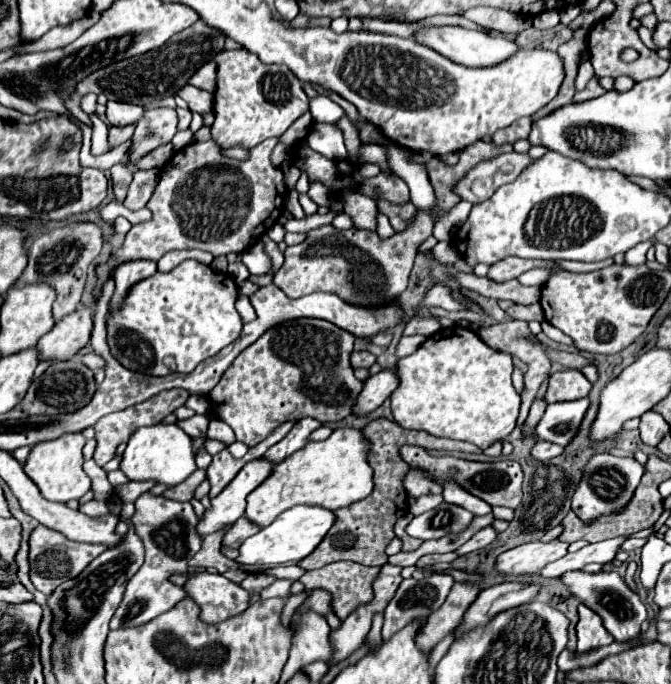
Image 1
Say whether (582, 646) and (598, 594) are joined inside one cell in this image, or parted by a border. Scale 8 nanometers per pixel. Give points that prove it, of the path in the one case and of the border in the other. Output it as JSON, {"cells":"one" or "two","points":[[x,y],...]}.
{"cells":"two","points":[[580,603],[583,603],[601,617],[607,632],[613,636],[614,640]]}

